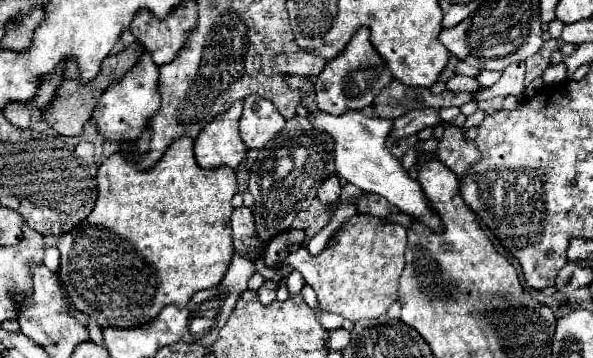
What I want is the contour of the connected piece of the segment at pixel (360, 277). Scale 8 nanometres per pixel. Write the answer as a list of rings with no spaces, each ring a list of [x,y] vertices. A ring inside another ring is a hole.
[[[355,214],[339,226],[331,242],[323,248],[319,256],[311,256],[305,246],[292,252],[276,270],[291,267],[303,274],[305,282],[317,292],[319,304],[327,312],[335,312],[351,322],[361,318],[379,318],[397,300],[399,276],[405,266],[405,246],[407,228],[401,224],[385,222],[379,216]]]

